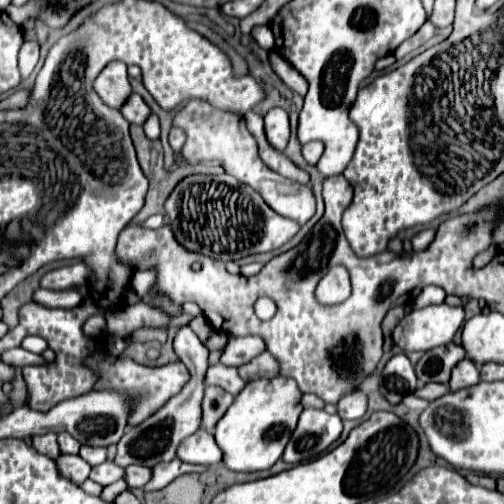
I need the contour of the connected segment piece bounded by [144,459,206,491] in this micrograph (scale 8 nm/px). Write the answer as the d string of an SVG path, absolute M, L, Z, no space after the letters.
M172 459L172 463L158 463L152 471L152 479L144 485L144 491L158 491L162 487L166 487L168 483L172 483L176 477L184 475L184 473L192 473L192 471L204 471L206 467L200 465L190 465L184 463L180 459Z

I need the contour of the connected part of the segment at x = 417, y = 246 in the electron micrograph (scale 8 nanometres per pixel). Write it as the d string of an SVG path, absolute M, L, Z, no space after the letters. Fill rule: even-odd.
M424 229L422 233L418 233L418 235L412 239L414 251L426 251L426 249L430 247L430 243L434 241L434 235L436 235L434 229Z

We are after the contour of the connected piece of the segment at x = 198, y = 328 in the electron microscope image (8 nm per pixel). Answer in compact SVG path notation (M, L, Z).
M198 315L196 319L192 319L190 327L196 331L196 335L198 335L202 341L206 341L208 335L210 335L210 331L212 331L212 327L210 327L208 319L204 319L204 315Z

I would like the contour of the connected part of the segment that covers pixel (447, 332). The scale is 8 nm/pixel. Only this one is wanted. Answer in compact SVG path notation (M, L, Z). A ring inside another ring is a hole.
M446 303L412 309L394 331L394 343L402 351L428 351L448 345L464 323L464 309Z

